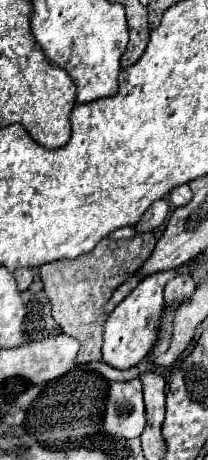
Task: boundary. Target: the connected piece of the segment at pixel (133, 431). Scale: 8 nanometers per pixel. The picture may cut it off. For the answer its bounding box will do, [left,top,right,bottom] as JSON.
[103,377,145,439]

